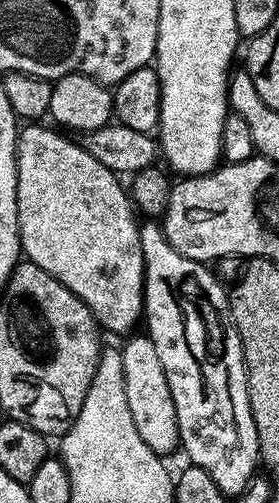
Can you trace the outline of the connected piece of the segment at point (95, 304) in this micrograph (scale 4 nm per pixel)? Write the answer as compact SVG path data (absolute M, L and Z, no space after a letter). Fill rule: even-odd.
M45 125L22 126L17 137L17 212L19 213L19 233L21 234L21 249L24 258L28 262L39 265L39 269L51 273L51 277L55 277L63 285L67 285L67 289L71 289L71 293L75 293L91 309L91 313L96 317L98 324L106 332L114 331L115 334L124 336L136 328L133 327L136 323L142 322L145 310L145 262L141 248L139 219L135 214L135 208L126 188L124 191L121 188L120 181L117 180L120 178L114 172L108 171L99 161L95 161L95 157L91 157L91 153L85 150L80 142L73 140L72 143L71 140L64 139L61 136L64 134L52 126L49 126L50 128L41 126Z

